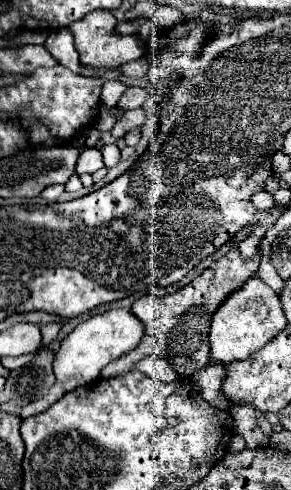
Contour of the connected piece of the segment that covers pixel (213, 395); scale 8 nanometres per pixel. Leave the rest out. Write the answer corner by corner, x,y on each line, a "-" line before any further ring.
209,364
193,374
193,380
199,384
203,400
211,402
211,406
225,408
227,400
221,396
221,384
227,376
227,368
223,364

